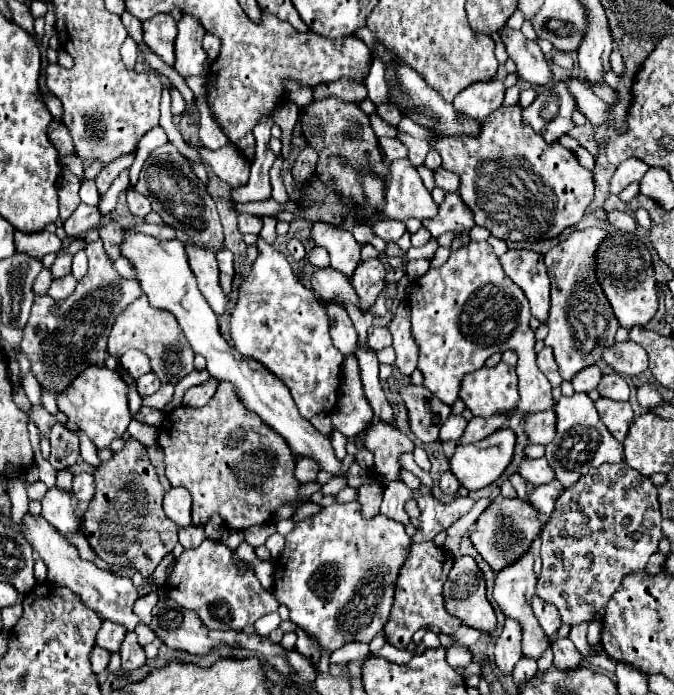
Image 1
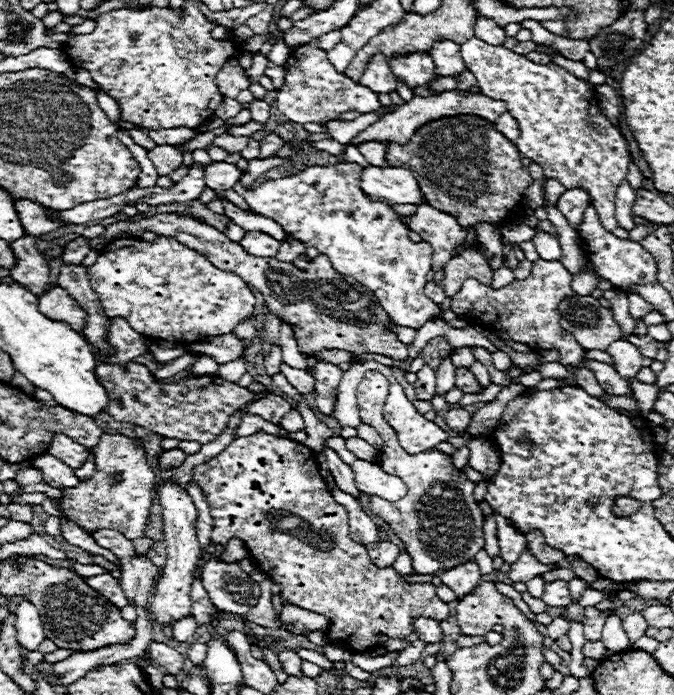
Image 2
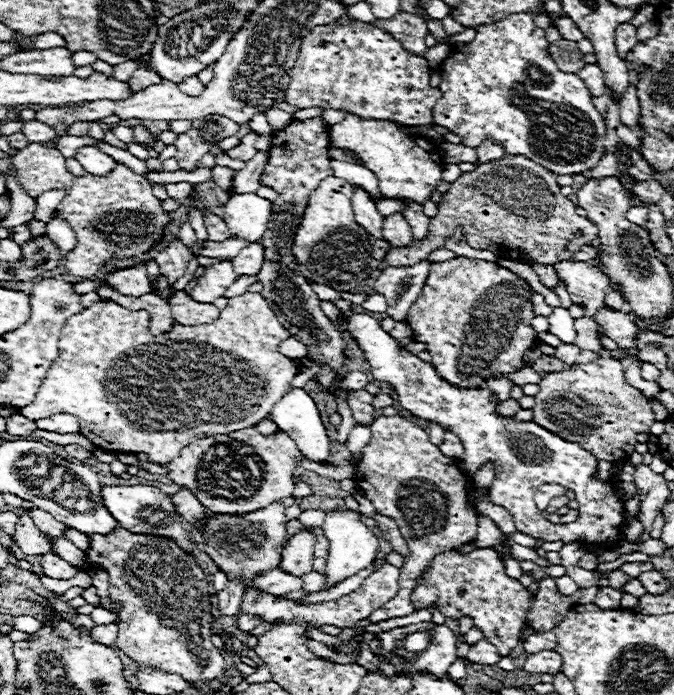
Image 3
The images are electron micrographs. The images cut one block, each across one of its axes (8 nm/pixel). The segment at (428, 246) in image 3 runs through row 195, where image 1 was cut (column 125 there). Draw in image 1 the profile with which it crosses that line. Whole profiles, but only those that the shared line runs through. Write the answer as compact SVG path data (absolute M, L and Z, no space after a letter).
M134 438L128 440L124 444L124 448L114 454L112 460L108 460L100 468L96 468L94 478L96 478L96 494L94 494L88 510L84 512L84 536L88 538L90 546L104 562L108 562L112 566L130 562L140 574L150 576L154 572L154 568L160 564L160 560L166 554L170 554L174 550L174 546L178 544L178 528L176 528L176 522L172 522L162 510L164 490L158 482L158 474L156 474L152 462L148 460L146 448Z

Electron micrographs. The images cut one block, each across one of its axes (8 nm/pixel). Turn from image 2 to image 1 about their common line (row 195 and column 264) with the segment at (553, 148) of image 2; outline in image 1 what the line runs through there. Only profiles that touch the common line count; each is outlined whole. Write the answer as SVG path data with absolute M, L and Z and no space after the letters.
M206 538L198 548L184 550L174 564L174 570L164 586L166 594L186 610L198 614L198 618L210 630L236 630L240 632L268 612L278 610L278 600L262 588L254 574L252 564L234 560L234 552L220 540Z

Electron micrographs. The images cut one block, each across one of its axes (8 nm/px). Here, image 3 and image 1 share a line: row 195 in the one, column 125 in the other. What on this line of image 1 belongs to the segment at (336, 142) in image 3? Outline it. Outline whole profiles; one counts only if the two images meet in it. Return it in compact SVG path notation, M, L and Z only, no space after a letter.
M106 366L86 368L72 382L72 388L68 388L68 392L62 392L56 400L58 408L68 416L68 420L84 430L98 450L108 448L112 440L120 438L132 422L132 414L128 408L128 384L116 370L110 370Z

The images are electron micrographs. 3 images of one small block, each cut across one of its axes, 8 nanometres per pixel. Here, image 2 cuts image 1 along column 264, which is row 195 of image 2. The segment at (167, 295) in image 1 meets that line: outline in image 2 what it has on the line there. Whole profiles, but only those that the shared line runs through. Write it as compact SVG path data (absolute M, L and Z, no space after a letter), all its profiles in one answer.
M368 166L364 168L362 188L368 192L370 200L380 200L384 204L414 204L420 206L424 202L422 190L406 168L390 168L390 166Z

